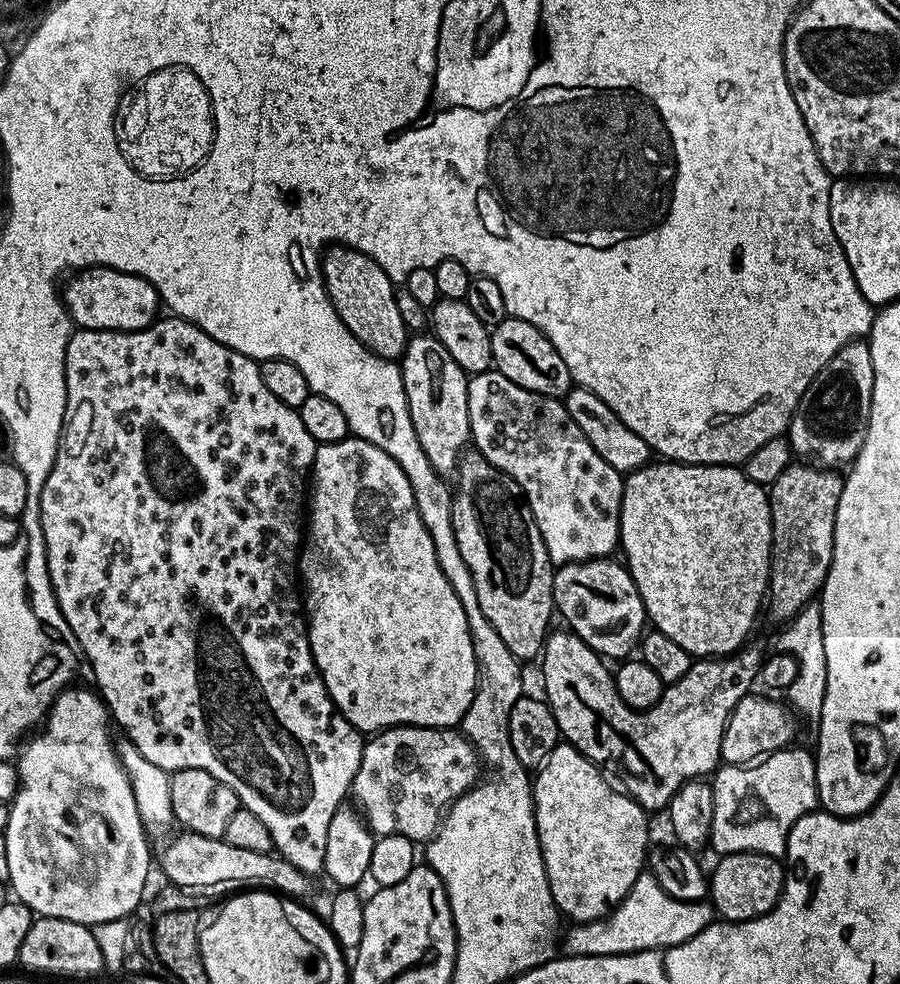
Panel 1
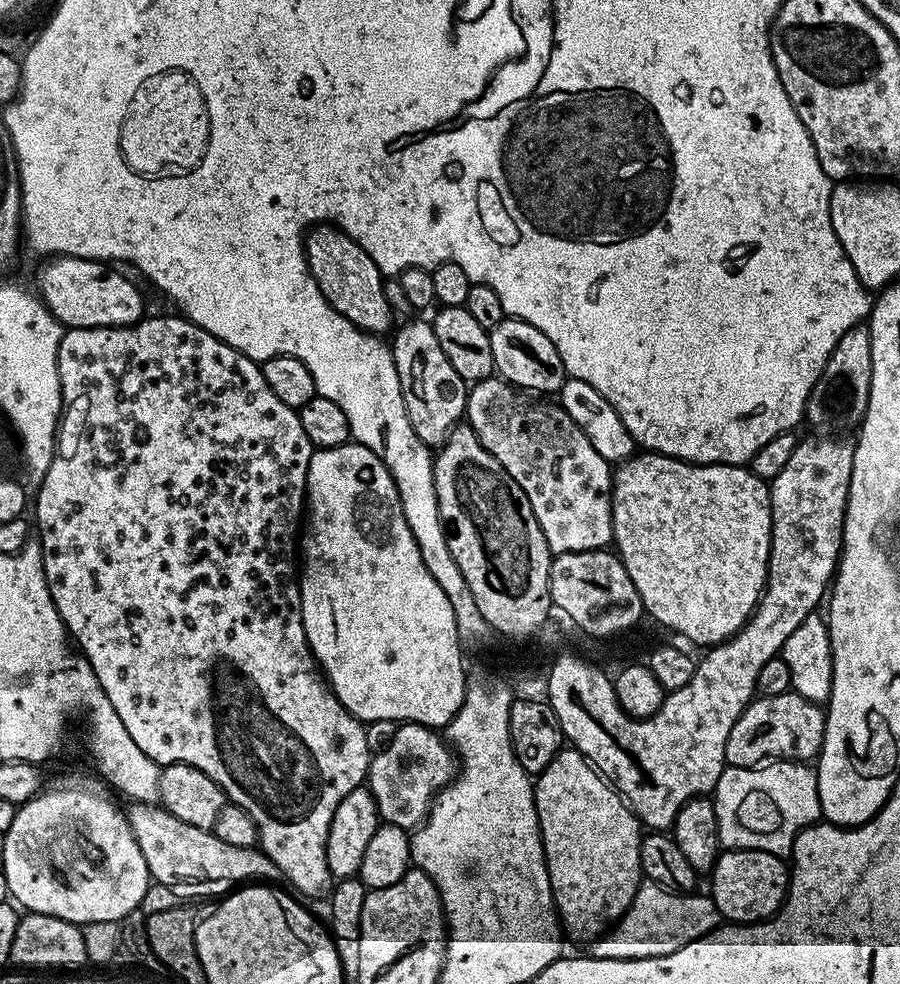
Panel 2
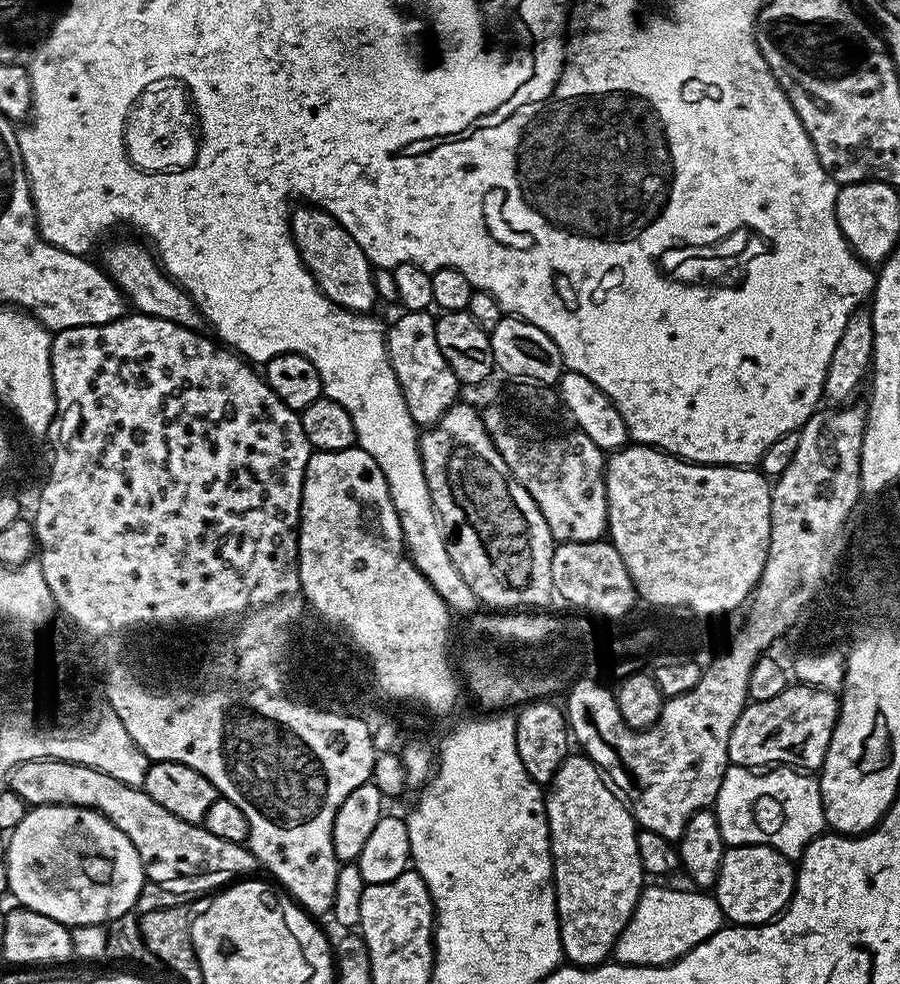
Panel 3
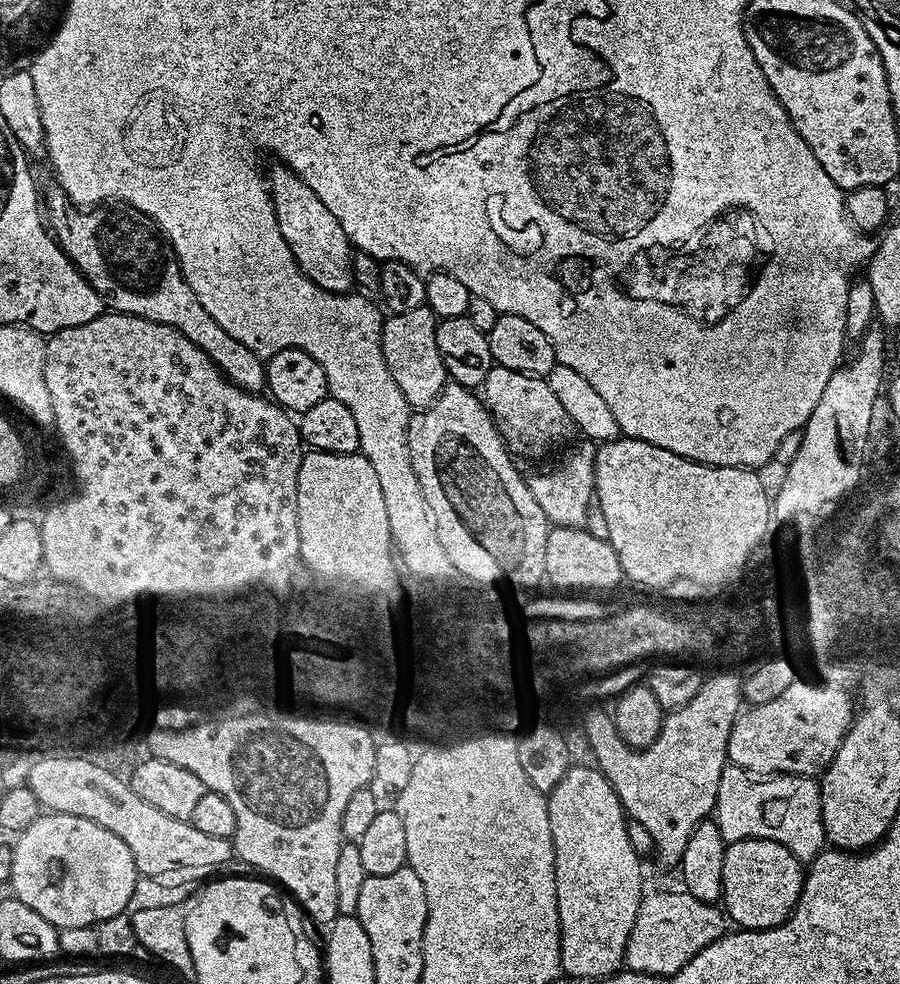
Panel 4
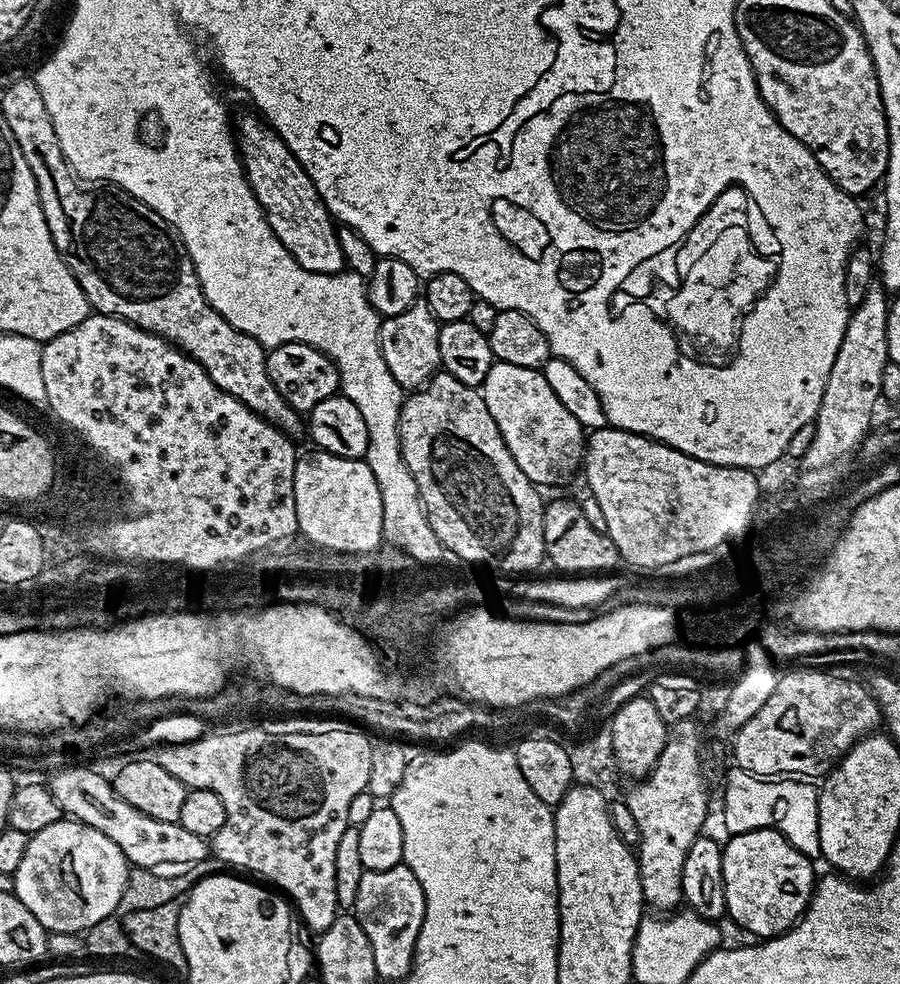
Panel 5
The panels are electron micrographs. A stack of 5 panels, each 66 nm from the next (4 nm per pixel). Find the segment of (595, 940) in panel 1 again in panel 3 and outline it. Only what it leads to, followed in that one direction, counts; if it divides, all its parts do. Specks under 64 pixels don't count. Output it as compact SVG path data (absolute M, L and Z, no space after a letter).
M652 886L645 887L634 906L630 922L621 930L616 939L614 960L618 964L641 964L657 968L659 964L672 964L682 958L694 946L706 942L726 921L722 910L715 902L708 904L684 904L680 896L656 896Z

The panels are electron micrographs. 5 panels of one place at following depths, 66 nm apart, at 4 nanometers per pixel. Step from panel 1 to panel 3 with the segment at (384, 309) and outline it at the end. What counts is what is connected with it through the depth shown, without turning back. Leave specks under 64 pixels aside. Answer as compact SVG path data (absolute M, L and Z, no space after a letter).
M300 206L291 213L292 241L296 244L298 260L317 289L324 291L325 301L333 300L348 312L368 312L378 297L375 290L374 266L366 258L362 246L329 212L315 206Z

